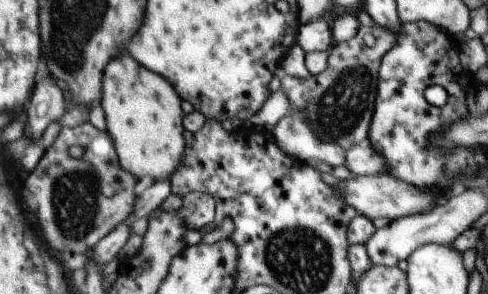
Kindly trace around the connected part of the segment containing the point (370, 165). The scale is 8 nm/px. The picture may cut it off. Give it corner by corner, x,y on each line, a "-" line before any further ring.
368,140
353,145
344,152
344,163
352,175
367,176
384,171
384,160
371,147

